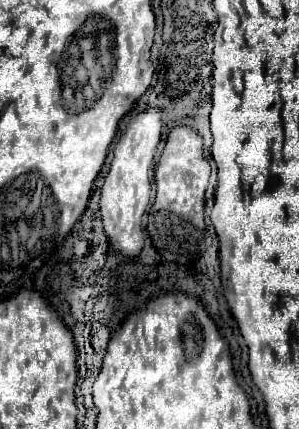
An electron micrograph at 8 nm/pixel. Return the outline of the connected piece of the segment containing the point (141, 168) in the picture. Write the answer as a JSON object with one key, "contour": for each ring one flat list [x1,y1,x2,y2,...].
{"contour":[[146,108,136,116,132,116,124,136,114,146,112,166,110,172,106,174,100,196,100,216,114,250,124,258,134,258,142,250,142,216,150,204,150,192,152,192,150,170,154,166,160,138,162,138,162,110]]}

